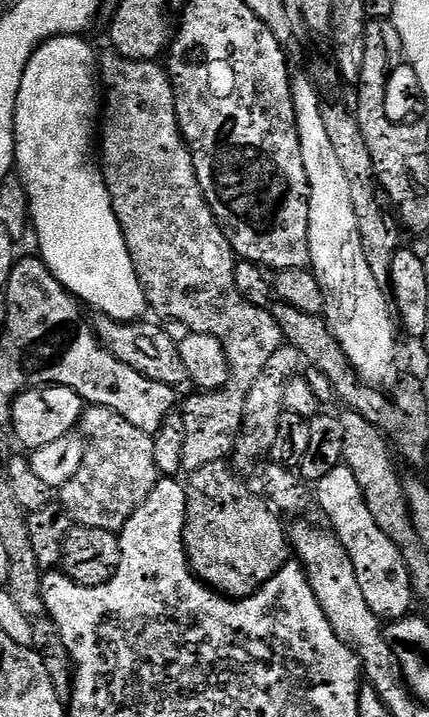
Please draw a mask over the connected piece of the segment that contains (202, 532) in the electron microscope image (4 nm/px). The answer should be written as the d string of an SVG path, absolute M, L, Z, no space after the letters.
M219 460L187 473L184 484L188 565L197 580L234 600L253 596L290 560L290 541L285 525L280 525L281 517L263 495L255 496L239 479L243 480L231 463Z

